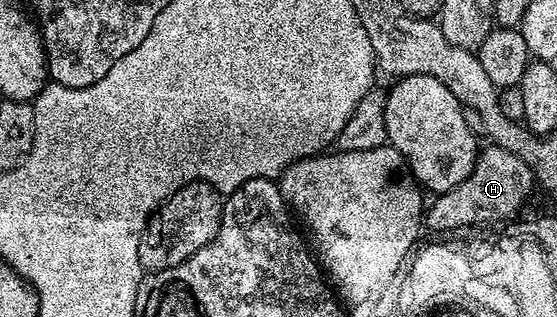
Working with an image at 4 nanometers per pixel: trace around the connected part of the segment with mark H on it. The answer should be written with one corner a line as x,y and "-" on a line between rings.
495,145
481,150
476,156
474,169
466,178
448,191
441,191
426,211
426,227
432,231
456,231
459,227
472,227
475,223
488,223
491,219
508,219
524,203
528,195
528,187
524,178
530,172
526,164
514,153
506,153
506,149

